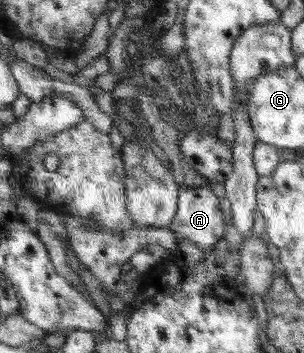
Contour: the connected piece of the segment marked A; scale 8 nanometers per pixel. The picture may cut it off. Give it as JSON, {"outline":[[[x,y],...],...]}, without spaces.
{"outline":[[[210,186],[203,188],[180,188],[179,211],[168,231],[176,237],[176,247],[180,239],[192,241],[202,252],[213,251],[214,243],[222,237],[224,219],[220,211],[218,197],[210,191]]]}

